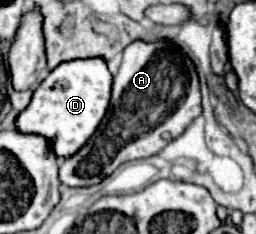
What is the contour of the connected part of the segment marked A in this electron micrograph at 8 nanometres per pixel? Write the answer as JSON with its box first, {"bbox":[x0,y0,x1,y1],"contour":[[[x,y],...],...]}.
{"bbox":[60,39,202,187],"contour":[[[168,39],[132,41],[112,83],[112,109],[90,141],[72,157],[60,161],[60,181],[70,187],[100,183],[118,165],[158,155],[202,113],[200,81],[194,63]]]}

